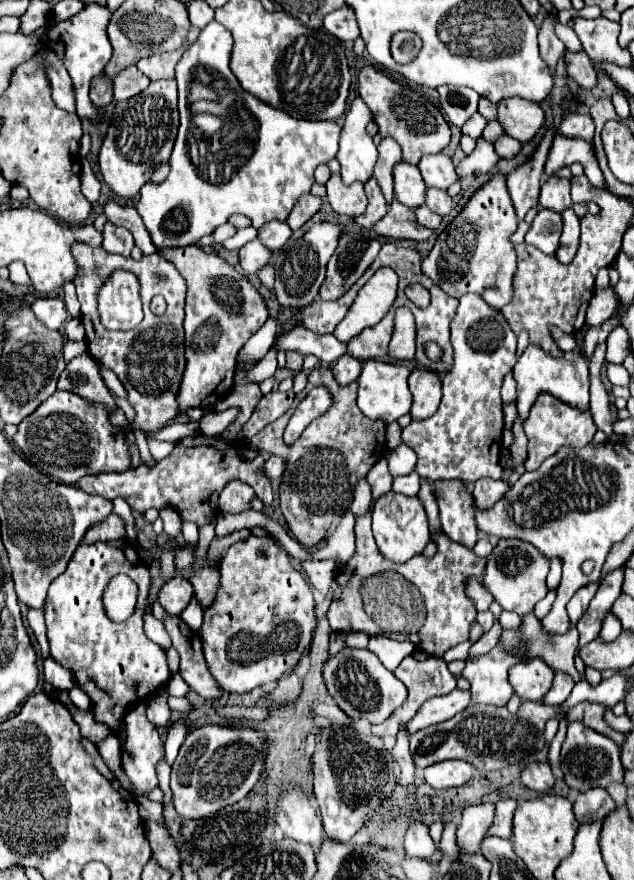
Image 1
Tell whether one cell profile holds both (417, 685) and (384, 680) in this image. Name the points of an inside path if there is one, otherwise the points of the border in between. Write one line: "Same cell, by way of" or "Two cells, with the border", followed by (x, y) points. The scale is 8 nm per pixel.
Two cells, with the border (373, 725), (383, 724), (386, 720), (389, 720), (392, 714), (406, 701), (407, 686), (394, 676), (393, 671)

